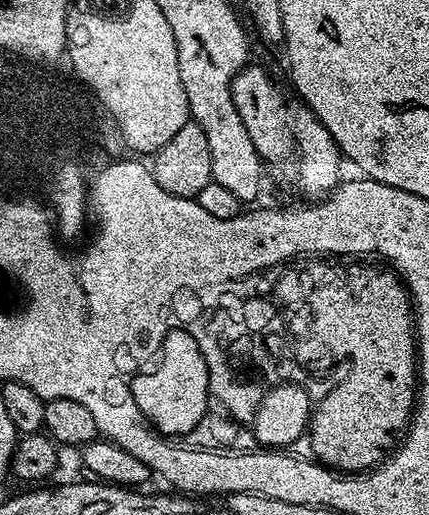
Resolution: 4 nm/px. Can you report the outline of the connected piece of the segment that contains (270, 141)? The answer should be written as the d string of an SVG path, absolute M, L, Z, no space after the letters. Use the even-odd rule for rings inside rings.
M248 64L230 82L232 104L236 104L236 112L240 112L240 120L244 120L244 128L248 128L248 136L252 136L252 144L256 144L256 152L268 167L268 174L282 186L291 186L298 194L303 194L306 200L321 200L339 185L342 174L340 151L334 138L324 128L324 124L297 97L285 94L274 87L269 74L260 66Z

